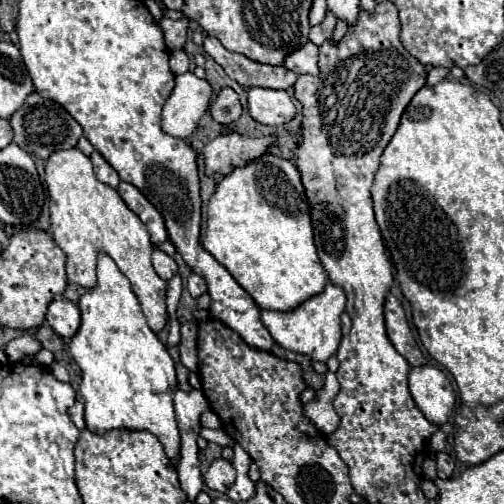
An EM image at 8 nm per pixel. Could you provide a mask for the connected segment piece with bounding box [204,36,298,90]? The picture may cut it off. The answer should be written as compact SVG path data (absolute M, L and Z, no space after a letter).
M204 38L204 50L224 68L224 72L236 80L240 86L260 86L274 90L288 90L296 84L296 74L284 66L268 66L254 60L248 60L242 54L226 50L216 38Z

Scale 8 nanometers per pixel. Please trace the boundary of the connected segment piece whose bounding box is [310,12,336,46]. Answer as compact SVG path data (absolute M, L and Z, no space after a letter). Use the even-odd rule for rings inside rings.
M328 12L322 24L310 28L310 40L312 40L316 46L320 46L322 42L326 42L326 40L332 36L334 26L336 26L336 16L334 16L332 12Z

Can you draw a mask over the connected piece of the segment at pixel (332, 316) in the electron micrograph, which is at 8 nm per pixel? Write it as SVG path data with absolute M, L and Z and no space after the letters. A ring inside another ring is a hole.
M328 282L324 292L320 292L318 296L312 296L310 300L300 304L296 310L292 310L292 312L262 310L260 320L268 328L274 342L280 344L282 348L292 350L296 354L304 354L304 356L318 360L318 362L326 362L330 356L336 354L340 338L342 338L340 316L344 312L344 304L346 304L344 290Z

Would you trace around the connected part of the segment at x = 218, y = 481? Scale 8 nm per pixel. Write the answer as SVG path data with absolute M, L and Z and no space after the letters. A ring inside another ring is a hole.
M216 458L216 460L210 464L210 468L208 468L206 476L204 476L204 482L206 482L206 486L212 488L212 490L226 492L228 486L234 482L234 478L236 478L236 472L234 472L232 462L226 460L226 458Z

